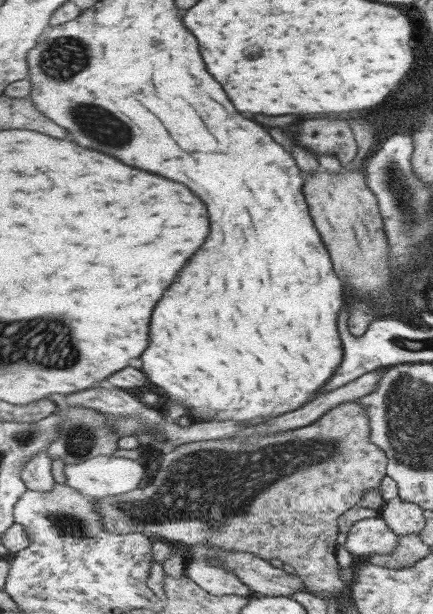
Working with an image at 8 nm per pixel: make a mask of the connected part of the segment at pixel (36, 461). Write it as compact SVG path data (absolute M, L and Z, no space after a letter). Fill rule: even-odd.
M47 451L38 452L24 464L22 468L22 479L28 490L50 491L54 488L54 475L52 475L52 457Z

